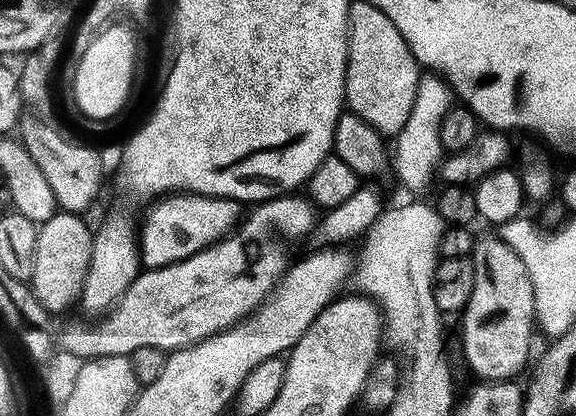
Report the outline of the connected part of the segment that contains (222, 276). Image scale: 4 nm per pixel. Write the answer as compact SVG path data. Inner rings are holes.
M301 194L262 200L250 208L234 231L202 252L162 268L138 272L121 299L96 322L89 322L93 324L73 320L62 328L60 325L60 351L62 348L81 356L82 361L98 360L100 356L128 358L143 346L162 348L168 354L198 344L250 316L289 269L289 247L308 232L310 235L319 220L314 205Z

